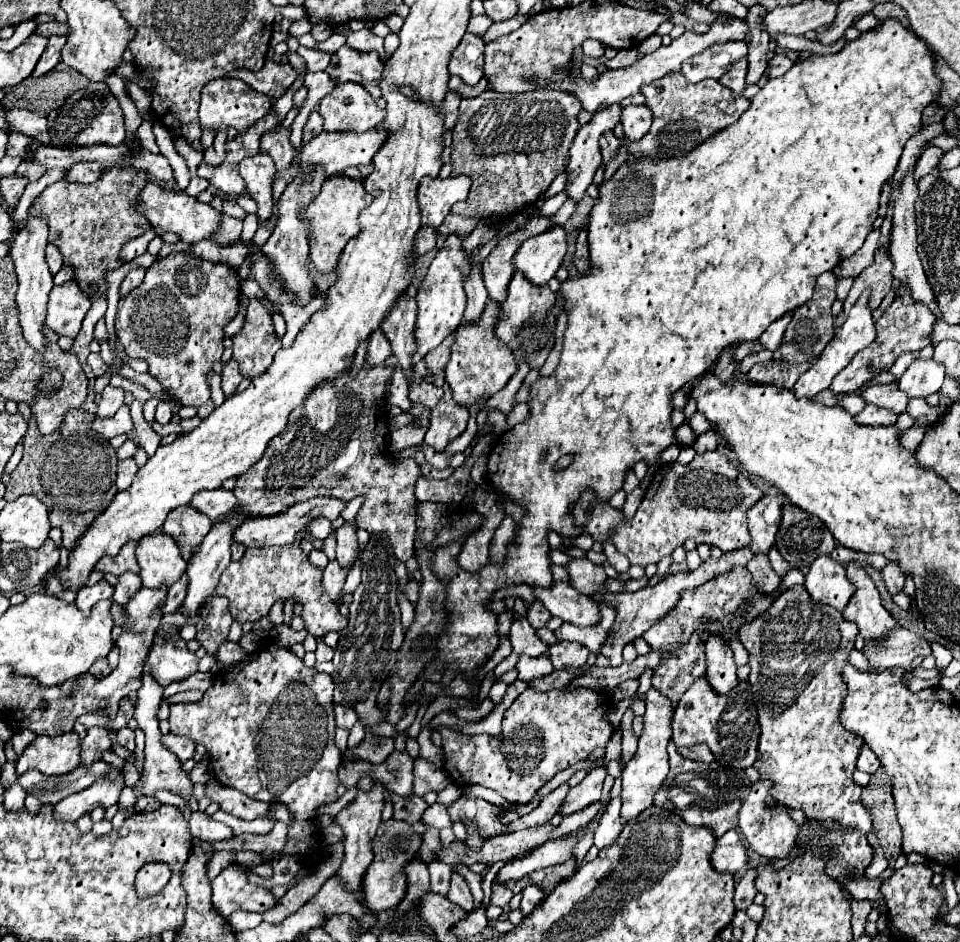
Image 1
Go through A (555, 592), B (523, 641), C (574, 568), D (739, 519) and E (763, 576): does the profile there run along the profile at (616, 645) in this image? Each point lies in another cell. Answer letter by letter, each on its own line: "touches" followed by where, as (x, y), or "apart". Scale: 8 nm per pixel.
A: touches (594, 600)
B: apart
C: touches (598, 592)
D: touches (735, 549)
E: touches (749, 560)

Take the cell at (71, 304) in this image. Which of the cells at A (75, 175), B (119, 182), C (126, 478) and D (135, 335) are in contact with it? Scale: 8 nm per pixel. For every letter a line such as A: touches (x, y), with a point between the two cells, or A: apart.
A: apart
B: touches (80, 289)
C: apart
D: apart

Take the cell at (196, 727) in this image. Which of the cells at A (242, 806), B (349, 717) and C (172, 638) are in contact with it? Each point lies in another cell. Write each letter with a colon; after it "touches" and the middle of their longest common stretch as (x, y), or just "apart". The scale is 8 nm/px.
A: touches (243, 792)
B: touches (334, 716)
C: apart

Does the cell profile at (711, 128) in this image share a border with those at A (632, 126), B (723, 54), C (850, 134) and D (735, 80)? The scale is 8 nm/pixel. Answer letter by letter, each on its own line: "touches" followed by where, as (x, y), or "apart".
A: touches (649, 127)
B: touches (699, 81)
C: touches (697, 147)
D: touches (729, 88)

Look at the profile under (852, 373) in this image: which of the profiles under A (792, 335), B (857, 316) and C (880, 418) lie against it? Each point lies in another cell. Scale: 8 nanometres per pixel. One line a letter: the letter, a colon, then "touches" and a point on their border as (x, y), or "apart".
A: apart
B: touches (853, 356)
C: apart

